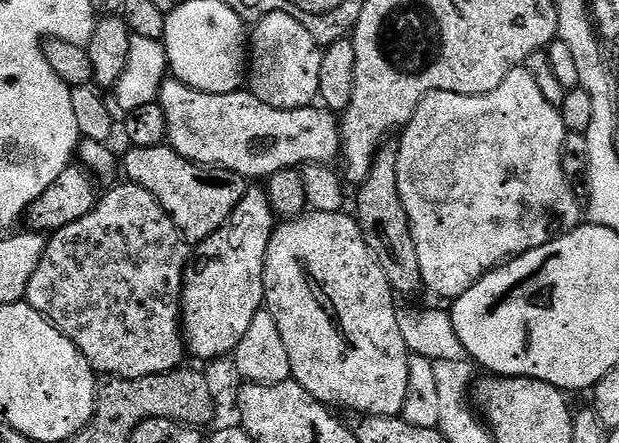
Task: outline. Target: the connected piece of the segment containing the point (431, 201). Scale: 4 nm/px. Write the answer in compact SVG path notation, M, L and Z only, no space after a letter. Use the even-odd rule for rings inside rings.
M526 67L509 71L509 75L501 79L501 87L496 87L485 95L457 95L449 91L426 93L419 101L417 111L413 111L406 125L402 126L401 133L403 138L397 141L397 187L401 191L401 203L405 203L405 211L409 215L413 243L417 243L417 263L421 263L421 279L426 292L448 299L459 297L491 269L512 257L520 257L525 251L549 243L556 231L574 229L580 224L581 201L575 198L575 193L571 190L574 189L572 182L568 181L563 170L563 144L567 138L567 128L559 114L559 106L549 103L549 99L541 95L541 87L537 87L533 75L529 75Z

